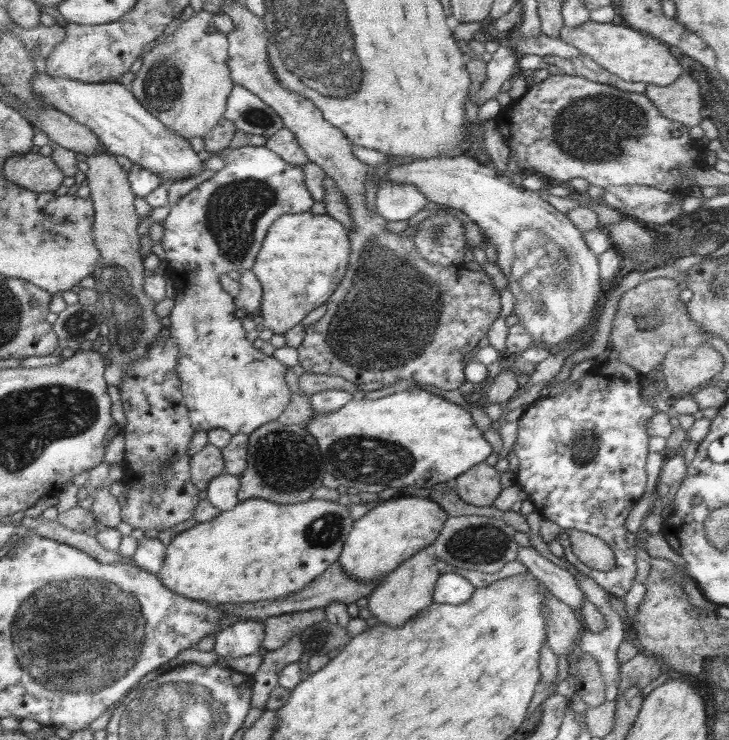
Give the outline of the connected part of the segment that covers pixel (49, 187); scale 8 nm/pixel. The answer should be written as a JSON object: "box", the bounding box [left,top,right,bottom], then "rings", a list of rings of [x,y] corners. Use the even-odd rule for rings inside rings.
{"box":[4,151,65,193],"rings":[[[31,151],[11,154],[4,163],[4,176],[17,186],[37,193],[57,192],[65,177],[49,156]]]}

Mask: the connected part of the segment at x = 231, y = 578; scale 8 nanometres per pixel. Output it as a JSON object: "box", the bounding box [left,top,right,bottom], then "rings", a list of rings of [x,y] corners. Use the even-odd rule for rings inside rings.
{"box":[157,498,354,604],"rings":[[[251,498],[238,503],[232,510],[220,511],[212,521],[198,523],[177,534],[166,548],[166,558],[157,577],[171,591],[195,601],[214,604],[278,600],[306,588],[316,576],[337,562],[354,521],[350,507],[338,501],[311,498],[287,505]]]}

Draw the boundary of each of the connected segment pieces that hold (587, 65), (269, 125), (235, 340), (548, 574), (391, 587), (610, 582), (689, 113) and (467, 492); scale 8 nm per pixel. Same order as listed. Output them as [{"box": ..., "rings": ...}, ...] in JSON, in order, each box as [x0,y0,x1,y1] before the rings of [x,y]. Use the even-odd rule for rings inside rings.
[{"box":[544,54,632,92],"rings":[[[582,54],[580,58],[558,58],[558,56],[545,56],[544,62],[554,64],[564,74],[576,75],[587,78],[592,82],[614,86],[620,90],[632,92],[632,81],[620,78],[596,64],[589,56]]]},{"box":[224,84,284,137],"rings":[[[234,84],[224,113],[226,120],[250,135],[270,137],[284,126],[283,120],[270,105],[260,100],[252,91]]]},{"box":[159,144,315,434],"rings":[[[250,144],[232,145],[224,150],[220,150],[218,154],[223,160],[225,166],[216,171],[216,173],[208,180],[202,182],[194,190],[190,191],[188,195],[180,199],[178,204],[172,206],[170,214],[163,222],[164,233],[159,243],[162,244],[166,260],[168,260],[169,275],[172,279],[172,286],[175,287],[174,307],[171,310],[169,317],[172,325],[166,331],[168,336],[177,341],[178,346],[178,363],[176,363],[176,374],[181,380],[180,390],[183,394],[184,404],[188,408],[190,424],[194,428],[194,432],[208,432],[212,428],[222,428],[234,434],[247,434],[254,432],[260,426],[272,422],[280,416],[280,413],[287,408],[290,402],[291,392],[285,381],[285,374],[288,367],[284,366],[279,360],[276,360],[271,354],[264,353],[260,349],[255,348],[253,343],[246,337],[246,332],[242,327],[242,321],[236,317],[236,305],[234,304],[234,297],[226,293],[221,288],[220,279],[224,278],[224,274],[228,275],[231,271],[251,270],[254,266],[257,255],[262,249],[262,244],[268,230],[273,226],[273,223],[284,214],[301,214],[309,212],[315,201],[312,199],[308,188],[304,182],[304,169],[299,165],[291,165],[286,163],[280,155],[272,152],[266,146],[252,146]]]},{"box":[517,546,585,611],"rings":[[[520,546],[517,559],[554,598],[568,604],[573,611],[582,610],[585,592],[578,586],[577,579],[572,573],[546,559],[532,546]]]},{"box":[367,549,439,627],"rings":[[[422,549],[414,553],[408,560],[405,560],[392,572],[387,573],[382,581],[376,585],[374,590],[367,597],[368,610],[378,622],[386,623],[392,627],[400,627],[414,615],[423,612],[432,605],[432,595],[437,586],[439,560],[436,555],[428,554]]]},{"box":[511,359,656,598],"rings":[[[614,359],[595,364],[590,374],[585,374],[554,397],[538,398],[527,406],[523,415],[516,421],[518,435],[511,447],[518,458],[518,472],[515,474],[517,484],[528,499],[533,502],[535,511],[544,519],[552,520],[565,530],[557,538],[563,546],[565,560],[574,568],[593,578],[602,588],[618,598],[623,597],[632,586],[636,576],[636,548],[640,545],[638,538],[643,532],[631,532],[626,529],[626,518],[630,510],[638,504],[645,494],[647,473],[645,470],[648,456],[646,420],[656,414],[656,409],[641,399],[643,376]],[[578,529],[601,538],[613,550],[615,565],[609,572],[588,568],[573,553],[566,531]]]},{"box":[646,73,702,127],"rings":[[[685,73],[668,86],[648,85],[646,95],[666,118],[693,127],[702,122],[702,94],[700,84]]]},{"box":[454,462,502,507],"rings":[[[482,462],[458,476],[454,490],[468,504],[477,507],[492,506],[502,490],[499,474],[493,466]]]}]

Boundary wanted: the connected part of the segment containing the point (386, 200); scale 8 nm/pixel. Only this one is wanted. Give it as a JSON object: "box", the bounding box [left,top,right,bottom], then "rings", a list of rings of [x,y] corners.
{"box":[376,179,428,222],"rings":[[[383,179],[376,194],[377,214],[386,222],[409,220],[420,210],[428,200],[406,182],[390,182]]]}

